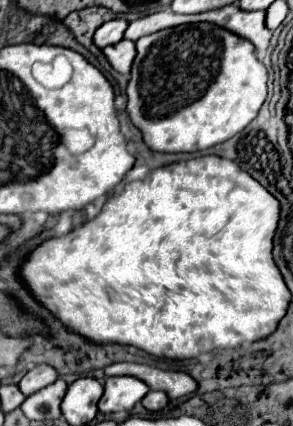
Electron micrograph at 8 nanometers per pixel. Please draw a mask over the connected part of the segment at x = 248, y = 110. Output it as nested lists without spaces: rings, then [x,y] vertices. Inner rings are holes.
[[[200,22],[154,32],[136,42],[136,58],[132,64],[130,82],[126,88],[126,112],[132,124],[142,132],[146,146],[154,152],[198,152],[214,144],[226,142],[242,132],[258,114],[266,100],[268,70],[256,60],[252,44],[232,32]]]

